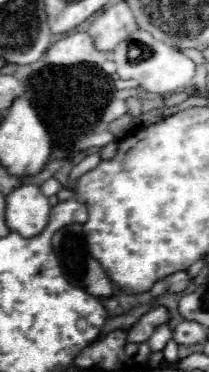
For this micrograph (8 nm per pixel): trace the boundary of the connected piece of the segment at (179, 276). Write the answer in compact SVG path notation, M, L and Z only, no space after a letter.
M180 271L174 275L168 275L164 279L160 279L154 287L152 287L152 297L160 297L164 293L184 293L184 289L188 287L188 273Z

